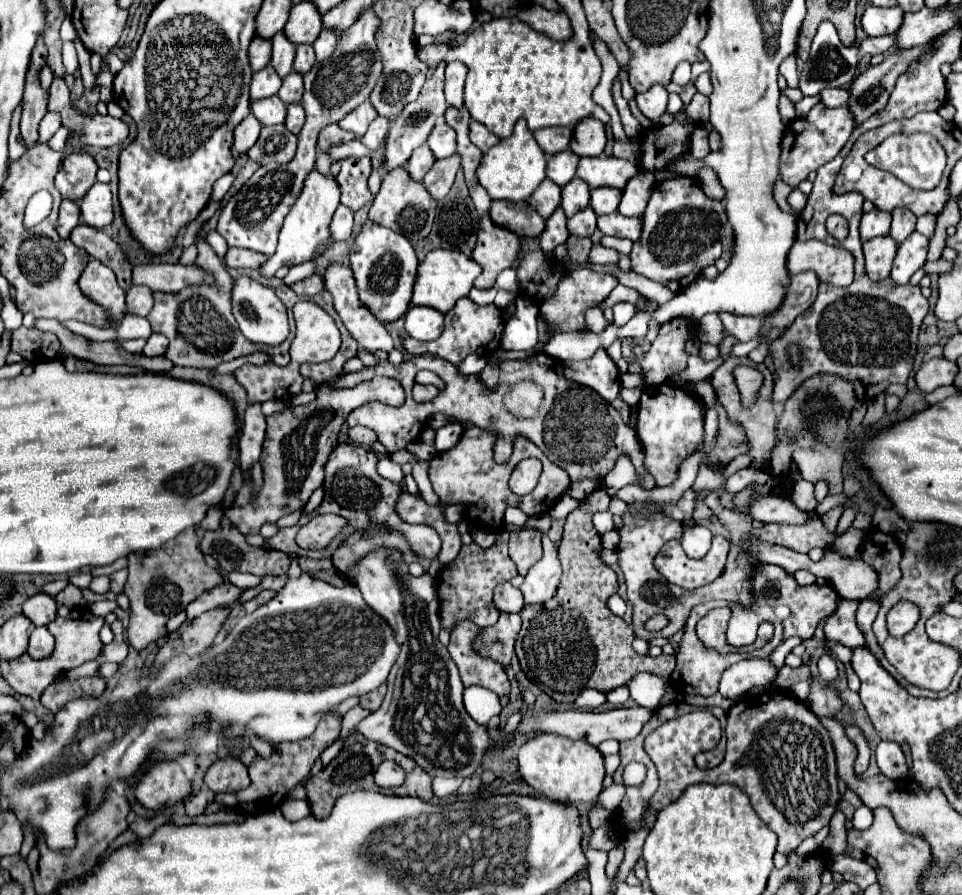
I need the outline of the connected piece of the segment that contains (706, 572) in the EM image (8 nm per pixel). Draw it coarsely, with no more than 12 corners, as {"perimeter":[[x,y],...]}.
{"perimeter":[[722,535],[702,559],[668,541],[654,567],[670,583],[696,589],[726,565],[730,541]]}

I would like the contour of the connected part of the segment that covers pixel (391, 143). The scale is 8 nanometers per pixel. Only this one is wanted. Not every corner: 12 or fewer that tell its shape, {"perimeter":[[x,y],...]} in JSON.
{"perimeter":[[444,67],[392,121],[382,173],[410,159],[448,109]]}

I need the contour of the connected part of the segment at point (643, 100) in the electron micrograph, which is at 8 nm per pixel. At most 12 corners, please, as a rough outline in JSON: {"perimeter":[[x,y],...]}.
{"perimeter":[[662,85],[636,95],[644,117],[654,123],[664,115],[668,93]]}

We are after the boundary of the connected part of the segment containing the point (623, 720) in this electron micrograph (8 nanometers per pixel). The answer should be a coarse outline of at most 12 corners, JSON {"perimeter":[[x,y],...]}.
{"perimeter":[[644,707],[550,711],[520,721],[516,735],[542,731],[598,747],[634,739]]}

